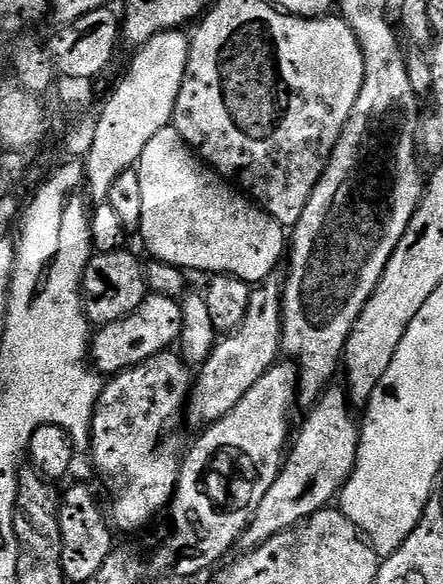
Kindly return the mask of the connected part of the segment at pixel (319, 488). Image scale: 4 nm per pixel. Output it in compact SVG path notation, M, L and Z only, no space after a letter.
M334 385L314 405L310 417L302 429L293 436L292 446L285 456L282 472L276 477L272 489L268 489L254 520L242 535L243 552L254 551L276 533L284 533L304 522L308 516L325 511L335 502L336 496L346 486L358 460L360 423L350 410L352 404L347 392Z

